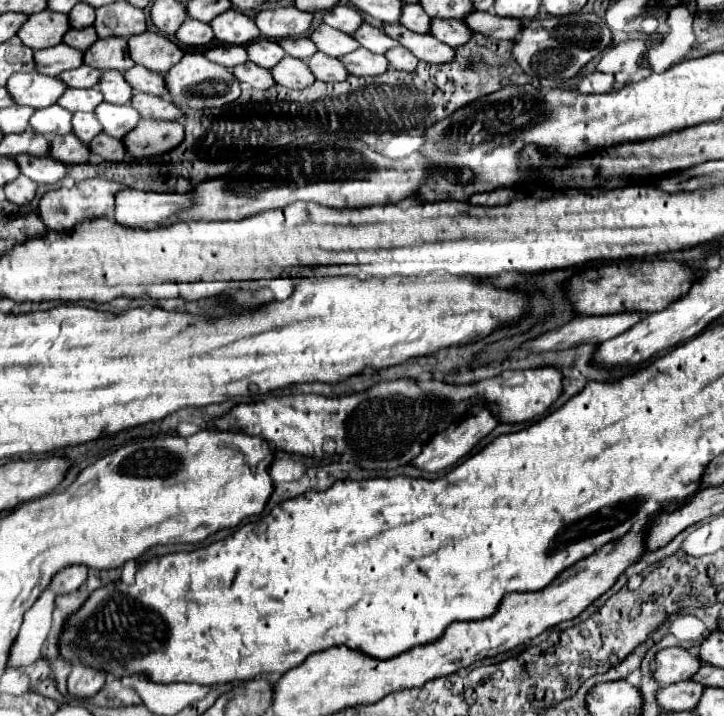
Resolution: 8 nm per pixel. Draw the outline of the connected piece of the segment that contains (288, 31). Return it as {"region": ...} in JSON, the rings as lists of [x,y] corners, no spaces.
{"region":[[[293,6],[261,10],[253,18],[261,36],[277,38],[277,40],[279,38],[297,38],[297,36],[307,34],[311,28],[311,20],[313,20],[313,14],[301,12]]]}

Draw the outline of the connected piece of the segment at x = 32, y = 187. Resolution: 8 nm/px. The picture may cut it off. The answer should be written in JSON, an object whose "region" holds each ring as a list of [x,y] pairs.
{"region":[[[17,176],[13,182],[5,186],[5,196],[9,202],[17,206],[25,206],[35,198],[35,190],[37,190],[37,184],[33,180],[25,176]]]}

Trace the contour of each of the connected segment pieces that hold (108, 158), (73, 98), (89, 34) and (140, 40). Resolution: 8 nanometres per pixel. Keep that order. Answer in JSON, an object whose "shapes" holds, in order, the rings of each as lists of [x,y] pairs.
{"shapes":[[[[97,134],[89,142],[89,150],[101,156],[105,162],[121,162],[125,160],[125,154],[127,154],[123,142],[117,138],[109,138],[107,134]]],[[[67,88],[65,94],[57,100],[57,104],[69,112],[93,112],[101,102],[103,98],[97,88]]],[[[89,26],[89,28],[85,28],[85,30],[73,30],[73,28],[71,28],[71,30],[65,34],[63,44],[85,52],[95,40],[97,40],[97,32],[93,30],[93,26]]],[[[149,30],[131,36],[127,42],[129,42],[129,56],[133,58],[133,62],[157,74],[165,74],[169,70],[169,66],[159,64],[177,64],[185,54],[175,42]]]]}

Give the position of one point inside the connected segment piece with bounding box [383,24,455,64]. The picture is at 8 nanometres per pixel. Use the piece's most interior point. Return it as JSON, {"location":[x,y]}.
{"location":[425,47]}

